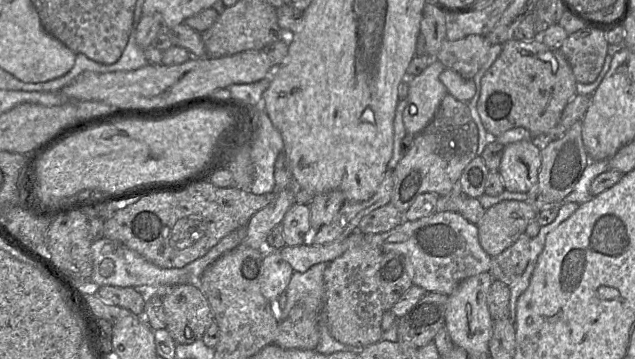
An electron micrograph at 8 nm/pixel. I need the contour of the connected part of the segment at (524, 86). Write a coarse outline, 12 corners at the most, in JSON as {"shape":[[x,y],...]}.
{"shape":[[511,39],[481,80],[492,138],[545,138],[577,94],[560,49]]}

